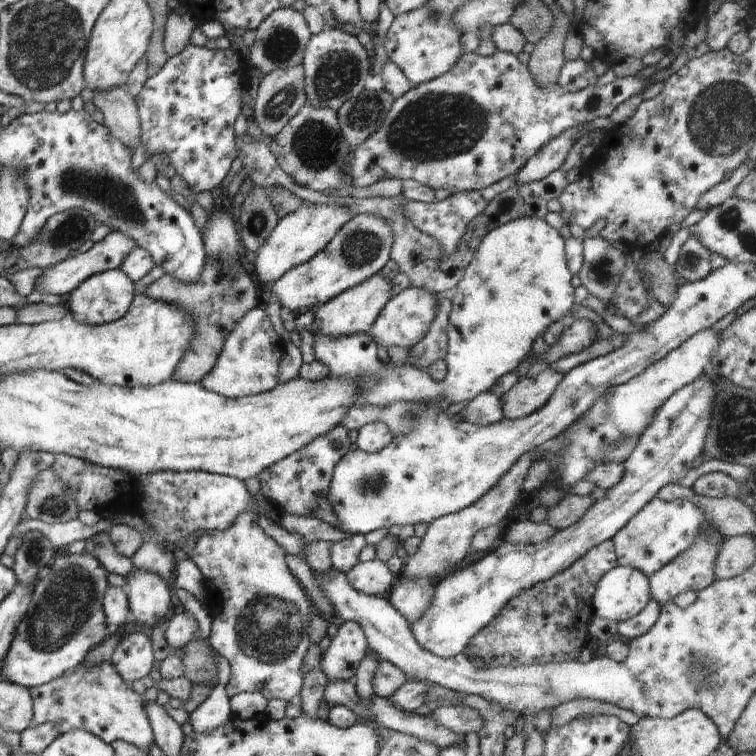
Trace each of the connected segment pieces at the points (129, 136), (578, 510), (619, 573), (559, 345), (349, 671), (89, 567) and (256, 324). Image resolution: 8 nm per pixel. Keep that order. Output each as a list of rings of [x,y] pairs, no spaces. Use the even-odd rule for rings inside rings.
[[[120,87],[111,91],[94,90],[92,108],[105,116],[104,126],[113,137],[118,137],[133,153],[141,145],[141,122],[135,99]]]
[[[568,493],[566,496],[562,496],[556,506],[551,506],[547,510],[548,518],[545,522],[553,526],[556,531],[568,528],[580,520],[594,501],[596,500],[590,498],[589,495],[581,497]]]
[[[617,564],[597,582],[592,613],[619,623],[642,612],[650,599],[648,577],[638,569]]]
[[[575,319],[570,327],[563,330],[559,341],[549,348],[544,360],[552,364],[564,355],[579,353],[598,340],[597,334],[597,327],[590,319]]]
[[[345,621],[323,654],[320,666],[322,672],[332,682],[353,680],[368,649],[361,626],[356,621]]]
[[[60,551],[49,569],[50,572],[33,586],[29,609],[18,625],[1,670],[2,680],[21,684],[27,689],[46,684],[81,667],[87,655],[103,643],[112,630],[106,622],[103,609],[103,598],[109,585],[108,572],[92,553],[64,554]]]
[[[265,305],[249,310],[228,334],[223,349],[217,358],[214,368],[199,382],[207,391],[231,398],[247,397],[272,390],[279,383],[279,366],[285,352],[285,343],[274,331],[270,318],[264,311]]]

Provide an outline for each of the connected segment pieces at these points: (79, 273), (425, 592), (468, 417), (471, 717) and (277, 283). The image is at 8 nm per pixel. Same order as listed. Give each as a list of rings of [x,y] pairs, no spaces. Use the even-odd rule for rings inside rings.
[[[111,230],[108,236],[105,236],[100,242],[94,243],[86,253],[78,253],[76,256],[65,258],[62,262],[56,263],[54,266],[48,267],[44,275],[37,278],[36,290],[40,293],[58,294],[66,298],[81,282],[84,282],[92,275],[110,270],[118,269],[122,261],[126,258],[130,251],[135,249],[137,242],[117,230]]]
[[[400,575],[387,597],[411,625],[428,608],[434,587],[434,582],[427,578]]]
[[[492,391],[475,396],[460,413],[467,423],[478,426],[486,426],[504,418],[501,399]]]
[[[462,704],[438,707],[430,716],[450,730],[463,735],[477,733],[483,725],[481,714]]]
[[[366,213],[354,215],[324,250],[275,280],[271,292],[278,297],[282,306],[290,308],[296,315],[308,309],[314,310],[341,292],[378,274],[391,259],[393,242],[394,233],[385,217]]]

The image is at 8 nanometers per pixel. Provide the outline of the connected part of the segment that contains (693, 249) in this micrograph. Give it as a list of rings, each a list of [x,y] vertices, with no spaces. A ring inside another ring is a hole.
[[[690,235],[689,239],[682,245],[680,254],[673,268],[688,283],[695,283],[702,280],[711,270],[709,262],[711,252],[698,241],[694,235]]]

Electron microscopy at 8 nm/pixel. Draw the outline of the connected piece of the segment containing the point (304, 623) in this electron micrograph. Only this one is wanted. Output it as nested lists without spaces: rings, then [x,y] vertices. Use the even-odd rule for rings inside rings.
[[[254,509],[243,510],[227,529],[212,530],[201,536],[188,557],[202,573],[208,598],[212,626],[207,642],[230,664],[231,675],[225,686],[227,695],[260,693],[268,701],[282,699],[287,703],[297,702],[303,685],[303,658],[311,644],[307,628],[314,604],[288,568],[285,550],[258,526],[258,517]]]

